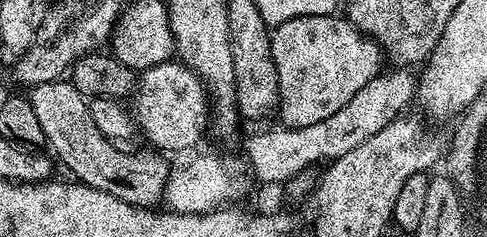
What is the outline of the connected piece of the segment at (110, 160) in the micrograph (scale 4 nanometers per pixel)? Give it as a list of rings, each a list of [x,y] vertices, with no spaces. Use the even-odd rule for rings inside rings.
[[[58,80],[32,86],[27,97],[44,129],[47,146],[55,152],[76,181],[143,209],[152,209],[164,199],[171,175],[171,167],[164,159],[166,157],[151,150],[127,152],[128,149],[107,139],[91,118],[86,97],[74,87],[72,81]]]

